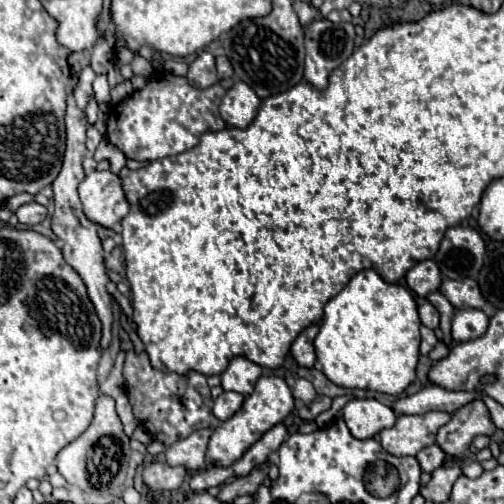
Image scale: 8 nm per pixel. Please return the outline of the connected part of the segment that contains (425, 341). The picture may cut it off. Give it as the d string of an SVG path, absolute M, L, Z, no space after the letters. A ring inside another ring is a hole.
M421 327L421 349L419 349L419 353L427 355L435 345L437 345L435 333L429 327Z

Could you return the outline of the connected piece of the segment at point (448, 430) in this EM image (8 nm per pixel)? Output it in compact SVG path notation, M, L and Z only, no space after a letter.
M471 401L453 413L451 421L437 433L437 445L447 457L459 457L467 451L469 443L477 435L491 435L495 431L489 411L483 401Z

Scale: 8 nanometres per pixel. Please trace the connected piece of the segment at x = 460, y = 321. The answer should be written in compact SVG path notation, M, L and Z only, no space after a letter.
M459 309L453 317L453 339L469 341L477 339L487 331L489 319L481 309Z

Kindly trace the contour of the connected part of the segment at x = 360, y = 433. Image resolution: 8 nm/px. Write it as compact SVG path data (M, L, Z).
M355 399L343 407L343 419L355 439L371 439L381 429L393 427L397 415L377 399Z

